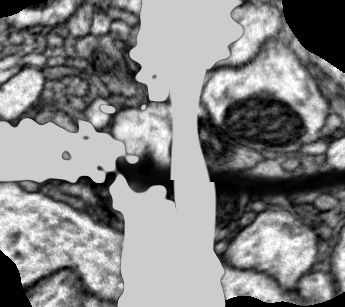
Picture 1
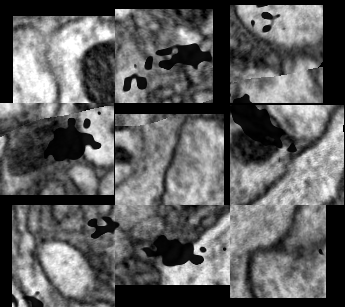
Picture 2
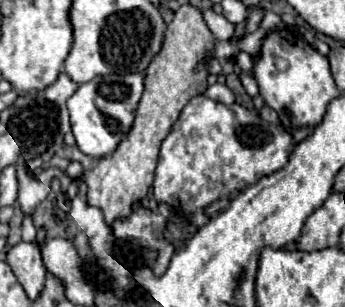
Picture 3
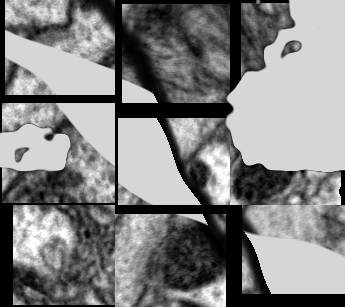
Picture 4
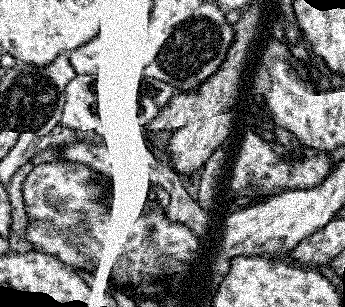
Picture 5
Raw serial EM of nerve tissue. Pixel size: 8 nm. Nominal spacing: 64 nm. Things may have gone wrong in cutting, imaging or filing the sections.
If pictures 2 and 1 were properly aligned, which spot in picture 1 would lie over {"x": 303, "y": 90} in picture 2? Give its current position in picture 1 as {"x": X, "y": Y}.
{"x": 290, "y": 262}

